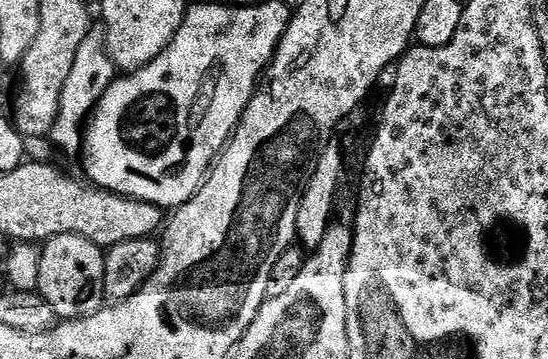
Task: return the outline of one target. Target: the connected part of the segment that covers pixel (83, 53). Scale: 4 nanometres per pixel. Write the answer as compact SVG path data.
M97 31L89 32L75 55L75 63L71 66L71 75L67 75L67 83L63 83L63 95L59 95L59 115L55 115L55 127L51 127L48 135L48 140L53 141L55 148L62 149L65 153L82 152L83 130L93 112L93 106L118 73L119 70L105 47L104 36Z

